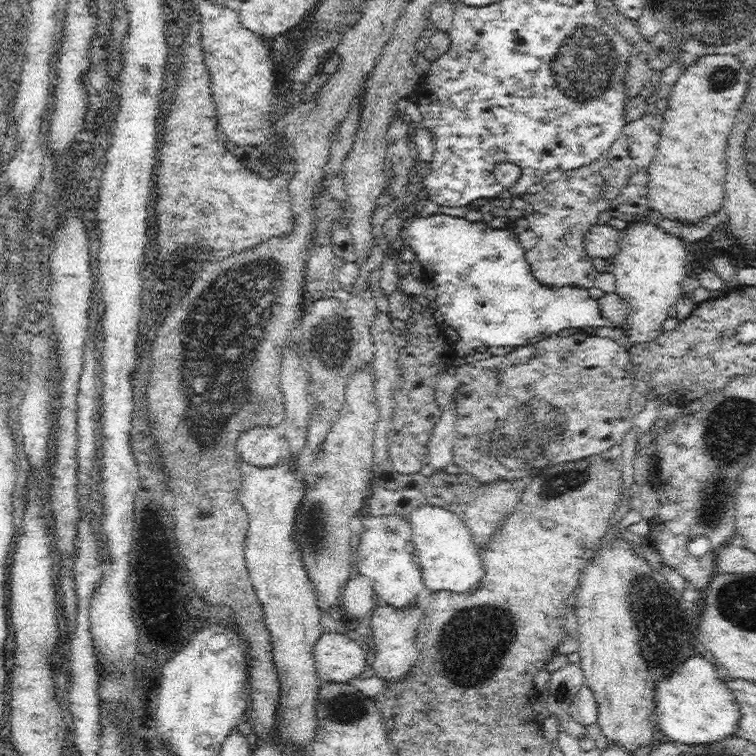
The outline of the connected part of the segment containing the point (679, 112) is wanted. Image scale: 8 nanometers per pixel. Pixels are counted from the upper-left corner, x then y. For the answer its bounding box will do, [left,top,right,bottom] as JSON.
[647,54,752,224]

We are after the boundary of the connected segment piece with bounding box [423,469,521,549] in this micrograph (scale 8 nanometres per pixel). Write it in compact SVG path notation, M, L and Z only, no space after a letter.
M444 469L435 470L427 476L423 491L430 505L440 506L460 517L480 549L492 540L493 534L499 529L499 524L502 524L502 521L514 512L521 498L513 481L481 483L469 473L450 475Z

